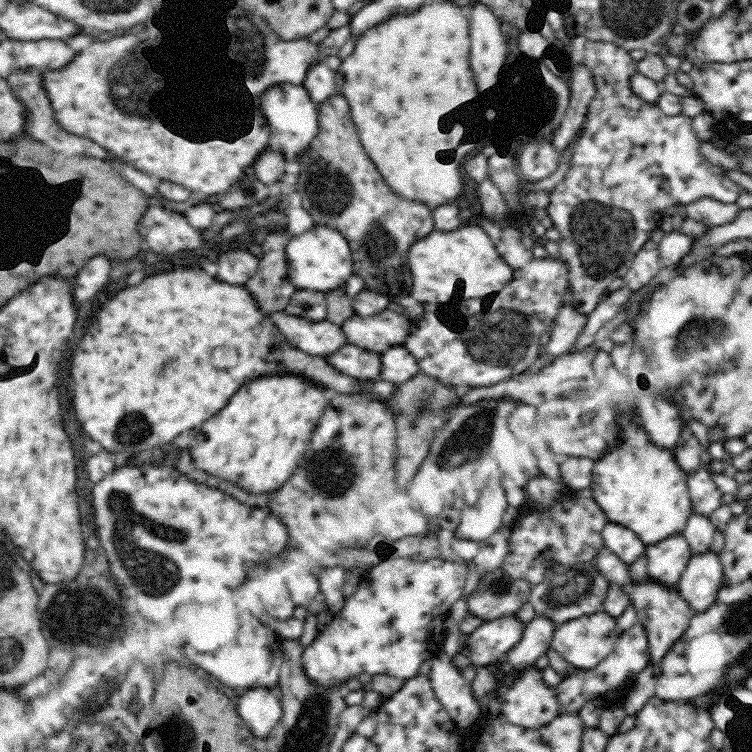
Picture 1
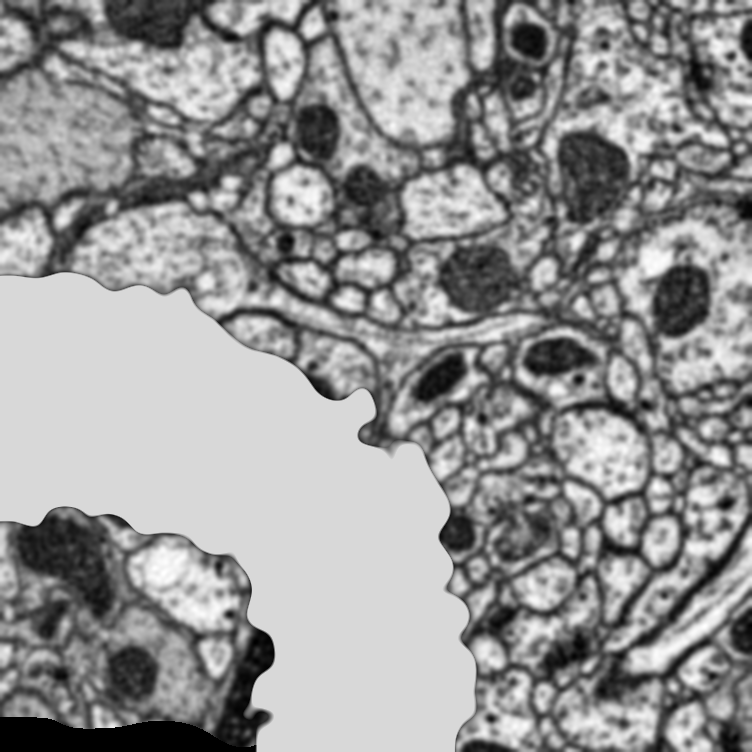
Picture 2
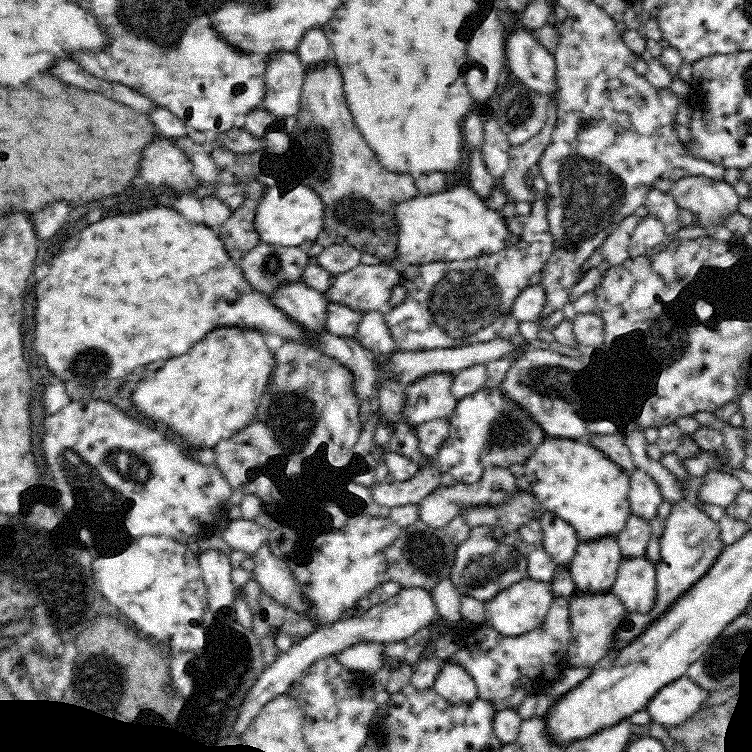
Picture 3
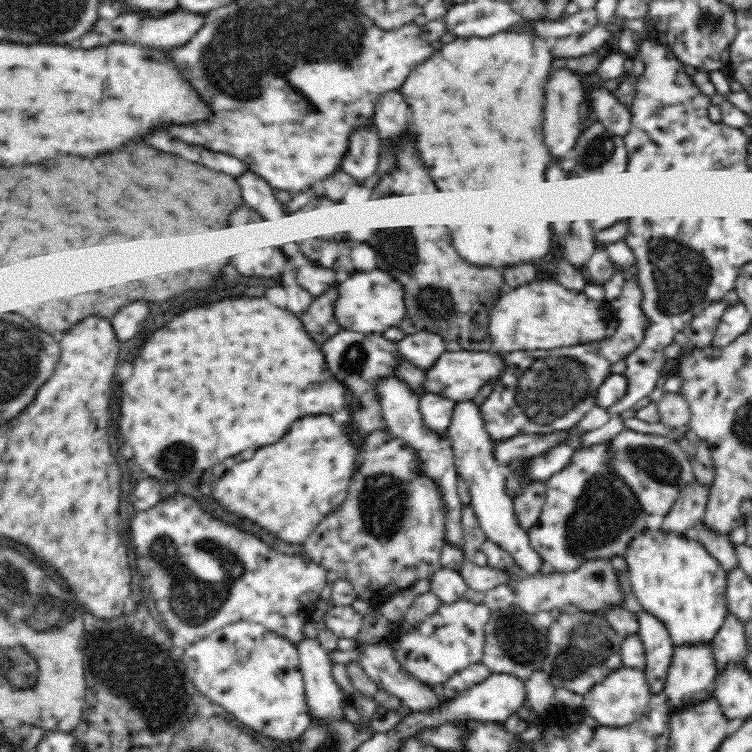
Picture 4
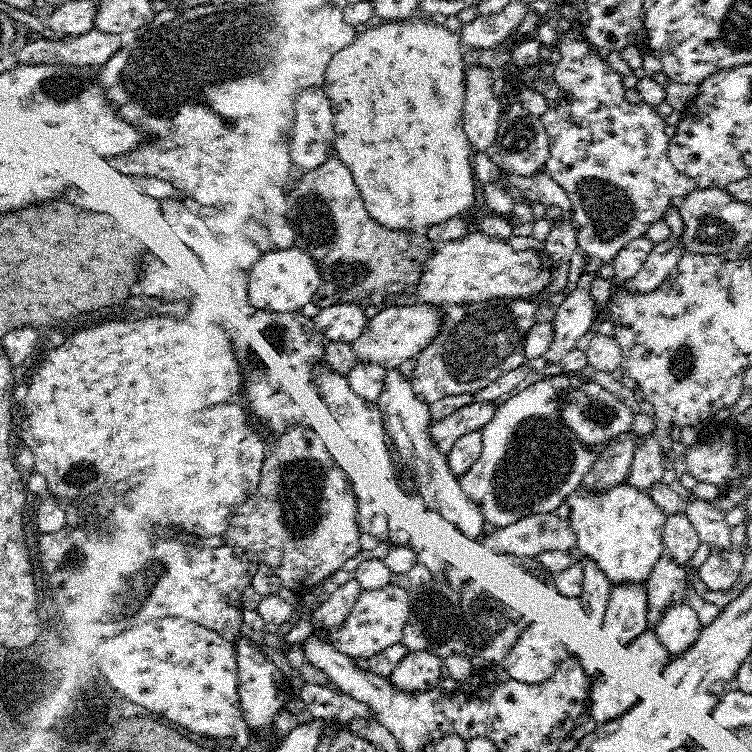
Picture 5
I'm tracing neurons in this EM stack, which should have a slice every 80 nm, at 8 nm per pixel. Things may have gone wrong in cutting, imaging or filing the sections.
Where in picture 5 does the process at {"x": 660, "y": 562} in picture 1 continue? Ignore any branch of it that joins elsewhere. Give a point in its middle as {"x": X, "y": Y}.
{"x": 625, "y": 619}

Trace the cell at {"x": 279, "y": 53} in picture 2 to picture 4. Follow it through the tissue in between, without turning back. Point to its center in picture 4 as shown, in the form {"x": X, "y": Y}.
{"x": 361, "y": 162}

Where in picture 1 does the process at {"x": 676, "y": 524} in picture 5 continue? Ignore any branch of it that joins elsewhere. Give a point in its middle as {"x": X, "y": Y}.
{"x": 706, "y": 498}

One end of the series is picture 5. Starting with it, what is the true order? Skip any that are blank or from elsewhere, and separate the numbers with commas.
5, 4, 3, 2, 1

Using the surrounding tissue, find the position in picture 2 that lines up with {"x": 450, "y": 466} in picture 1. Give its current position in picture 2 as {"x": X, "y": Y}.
{"x": 428, "y": 397}

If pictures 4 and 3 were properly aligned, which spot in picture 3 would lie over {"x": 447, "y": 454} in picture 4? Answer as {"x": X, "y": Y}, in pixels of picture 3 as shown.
{"x": 357, "y": 372}

